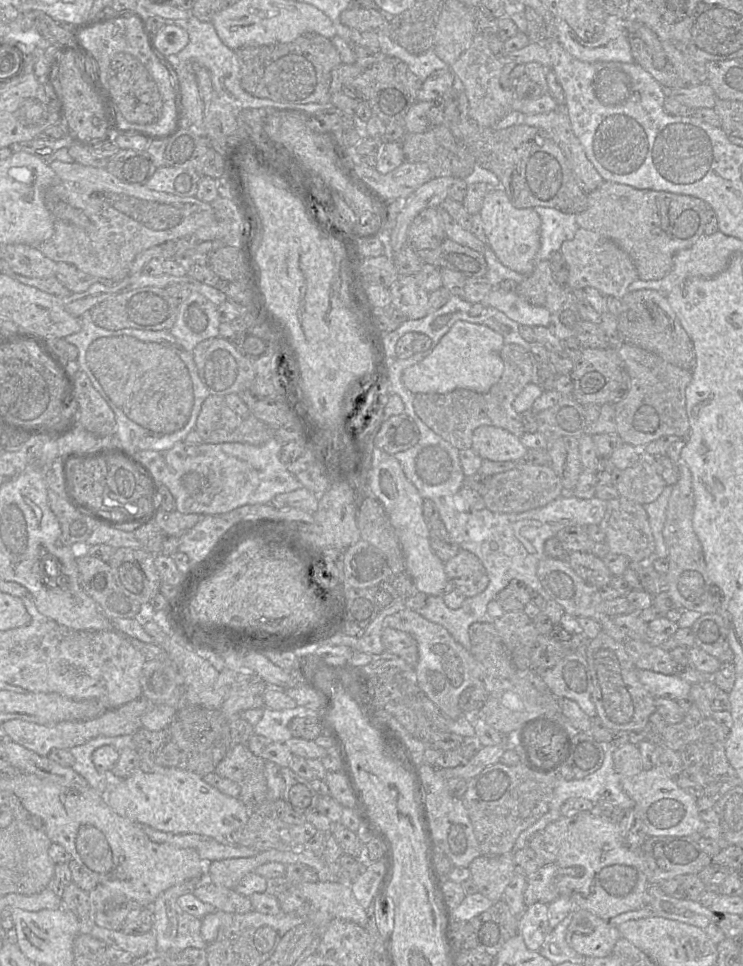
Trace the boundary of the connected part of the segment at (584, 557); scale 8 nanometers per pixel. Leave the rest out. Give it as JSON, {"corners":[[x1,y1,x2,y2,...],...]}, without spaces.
{"corners":[[571,552,567,561,582,579,598,588,609,585,613,578,604,561,592,553]]}

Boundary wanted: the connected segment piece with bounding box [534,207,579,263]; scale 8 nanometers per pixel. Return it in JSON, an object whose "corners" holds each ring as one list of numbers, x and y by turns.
{"corners":[[535,207,541,219,540,246,536,254,536,263,547,260,550,255,559,251,564,241,574,237,579,228,576,215,565,213,550,207]]}

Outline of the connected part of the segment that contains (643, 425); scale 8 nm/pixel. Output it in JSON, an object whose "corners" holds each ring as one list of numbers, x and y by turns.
{"corners":[[623,343,617,353,624,361,629,376,627,394,614,404,616,433,622,442,643,449,663,436,687,436,690,425,686,413,685,390,691,382,692,372,629,343]]}

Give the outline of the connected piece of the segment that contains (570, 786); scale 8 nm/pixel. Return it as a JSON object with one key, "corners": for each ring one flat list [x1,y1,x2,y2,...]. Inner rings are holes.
{"corners":[[606,747,604,762,602,763,600,768,592,774,582,779,573,780,564,780,563,778,556,775,553,797,550,802,548,811,543,816,541,816,533,825,528,827,519,835,519,838,517,839,516,844,512,850,512,854,528,846,530,838,535,833,543,832,547,825,562,817,561,808,563,804,570,798,585,798,595,804,601,796,610,796,611,799,614,801,614,805,618,806,618,808,622,810,633,809,635,807,635,802,627,795,627,793,622,788,621,775,617,772,614,765,613,749,609,747]]}

